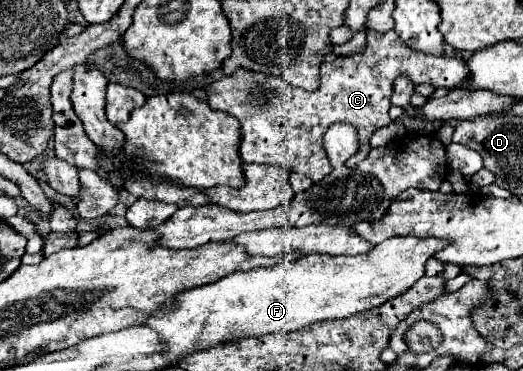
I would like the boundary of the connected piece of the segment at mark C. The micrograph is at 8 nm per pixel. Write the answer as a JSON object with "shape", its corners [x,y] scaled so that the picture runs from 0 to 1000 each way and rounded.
{"shape":[[[704,81],[700,124],[688,140],[650,151],[639,167],[620,167],[612,178],[608,243],[589,248],[554,232],[543,210],[463,183],[405,221],[390,243],[405,296],[424,296],[459,329],[459,426],[467,437],[532,442],[558,464],[581,469],[597,491],[608,491],[635,458],[627,415],[616,394],[616,372],[627,340],[650,329],[681,345],[688,399],[662,437],[662,447],[673,453],[704,420],[707,367],[723,345],[750,329],[742,318],[746,253],[761,205],[780,205],[792,232],[818,221],[834,237],[872,237],[891,216],[891,199],[895,183],[880,156],[822,151],[784,135],[753,81],[742,81],[738,92]]]}

